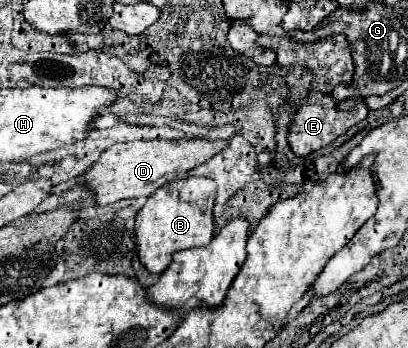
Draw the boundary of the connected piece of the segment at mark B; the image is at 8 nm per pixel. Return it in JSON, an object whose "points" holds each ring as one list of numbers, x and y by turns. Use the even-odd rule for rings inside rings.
{"points":[[181,178,151,194,135,218,137,256,149,274,163,274,173,262,173,252,207,246,213,238,211,208,215,202,215,182,211,178]]}

